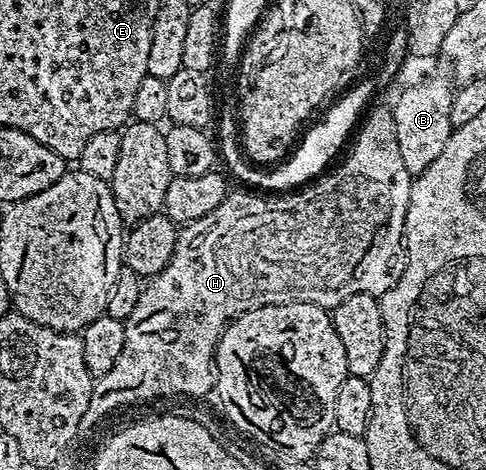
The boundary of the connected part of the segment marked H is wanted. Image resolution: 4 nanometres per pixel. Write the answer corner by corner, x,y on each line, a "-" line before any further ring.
370,112
363,117
362,123
351,141
351,144
353,143
352,149
350,149
351,144
347,149
347,152
349,151
348,157
344,161
341,159
335,165
335,168
337,167
336,172
332,172
333,170
325,171
315,180
295,190
285,191
283,194
264,195
256,190
229,191
223,202
214,210
210,210
210,214
192,220
177,231
174,254
170,258
170,262
159,274
147,281
146,287
141,291
138,298
138,306
134,306
134,310
124,321
122,354
118,354
115,365
109,372
112,379
114,378
115,386
119,388
119,393
135,392
143,395
146,402
152,402
155,396
204,396
207,392
211,393
215,389
216,344
219,342
220,333
224,331
230,318
239,316
241,312
249,312
252,308
261,307
265,302
272,302
277,298
284,302
317,304
319,308
331,310
337,308
346,298
364,292
367,288
381,288
385,293
400,281
406,263
404,223
406,222
406,210
410,202
410,190
414,176
406,170
402,158
394,154
393,125
388,122
380,124
379,114

